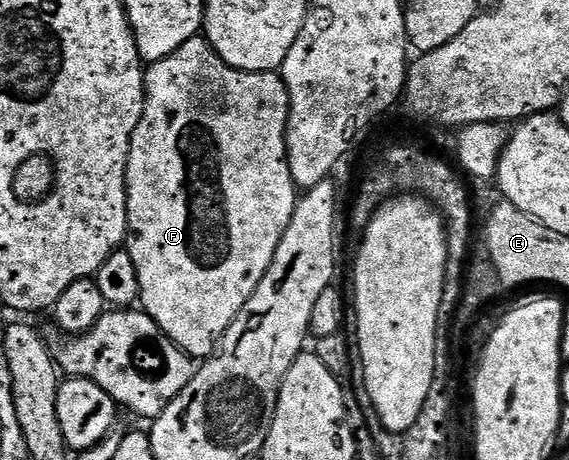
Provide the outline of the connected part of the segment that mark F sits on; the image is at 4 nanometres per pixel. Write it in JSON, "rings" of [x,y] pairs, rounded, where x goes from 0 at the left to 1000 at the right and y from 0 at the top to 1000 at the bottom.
{"rings":[[[360,76],[341,78],[316,109],[295,117],[295,126],[269,133],[255,150],[253,189],[257,220],[239,291],[232,291],[232,317],[225,335],[221,372],[221,428],[225,430],[225,546],[232,570],[239,570],[239,596],[246,604],[246,670],[278,702],[295,737],[334,774],[367,778],[378,772],[392,730],[408,700],[429,674],[436,648],[457,622],[471,578],[482,565],[485,535],[513,474],[527,433],[525,411],[513,387],[510,352],[503,341],[503,276],[510,248],[510,204],[489,157],[431,157],[415,152],[387,126]]]}

